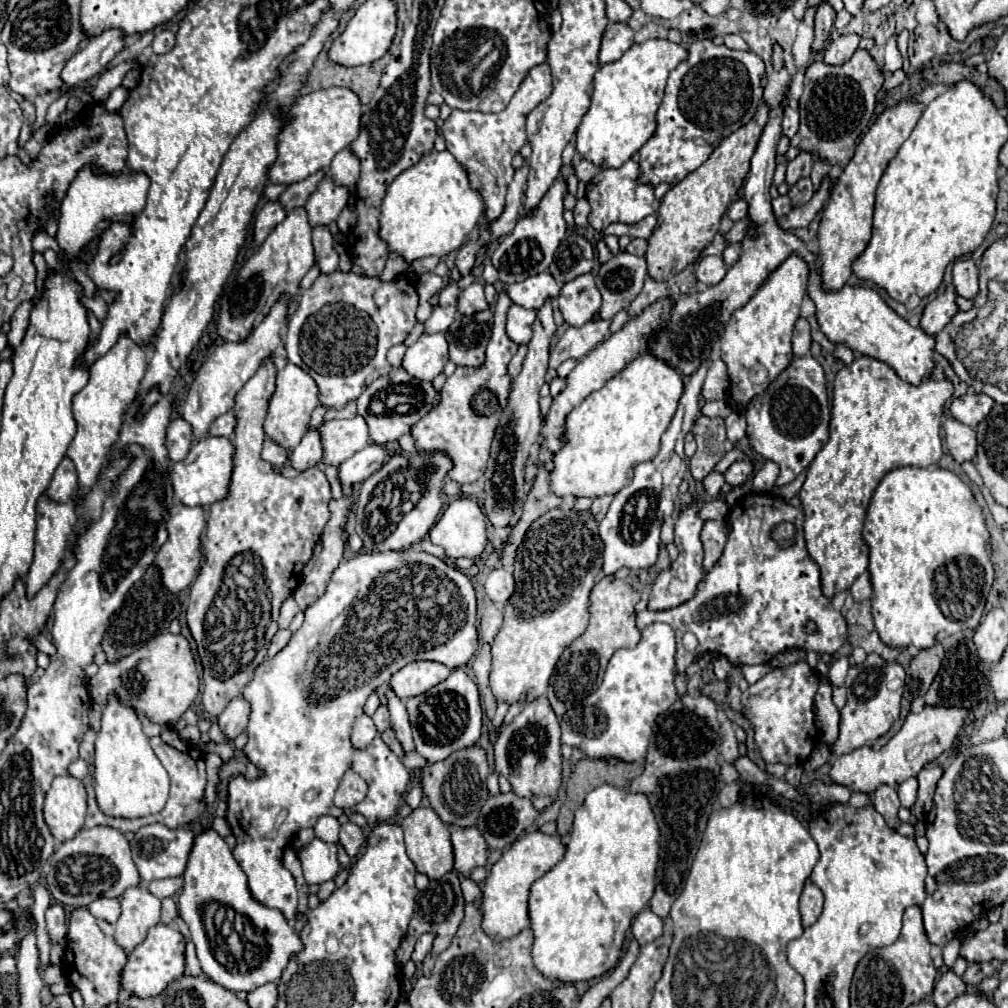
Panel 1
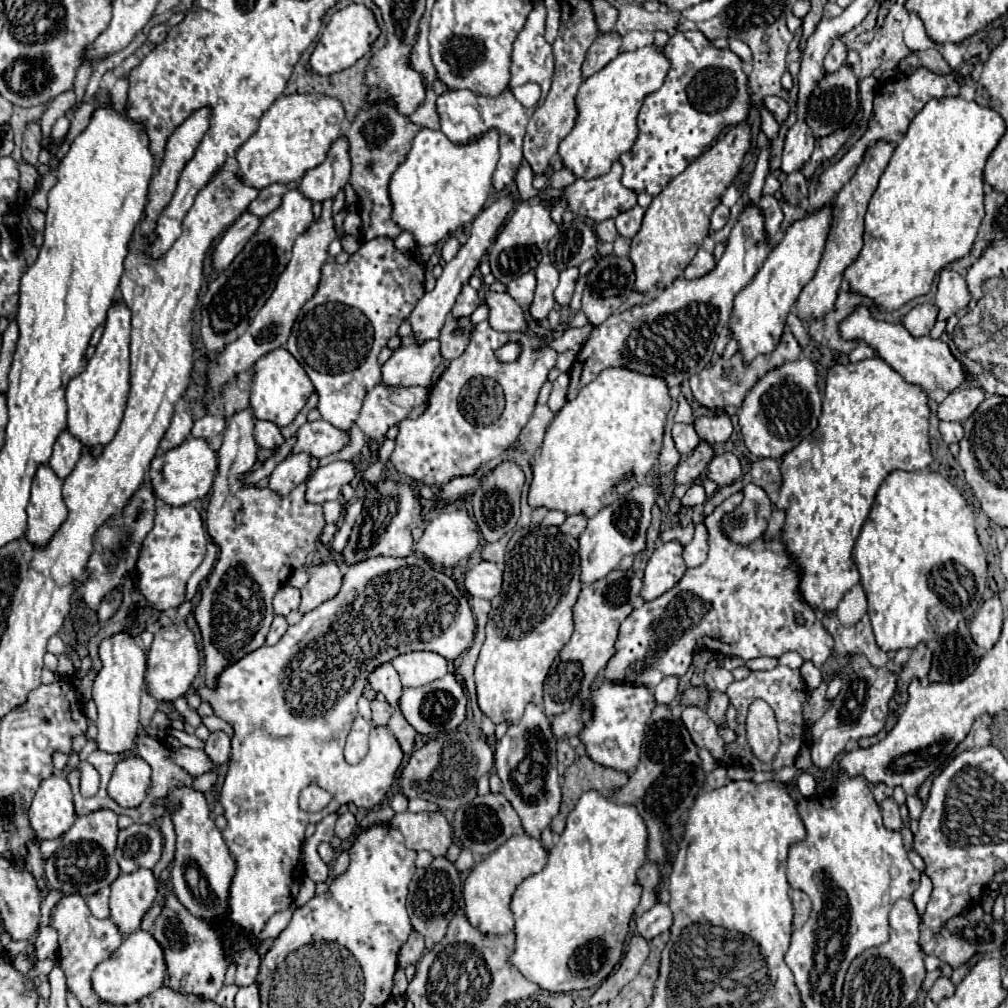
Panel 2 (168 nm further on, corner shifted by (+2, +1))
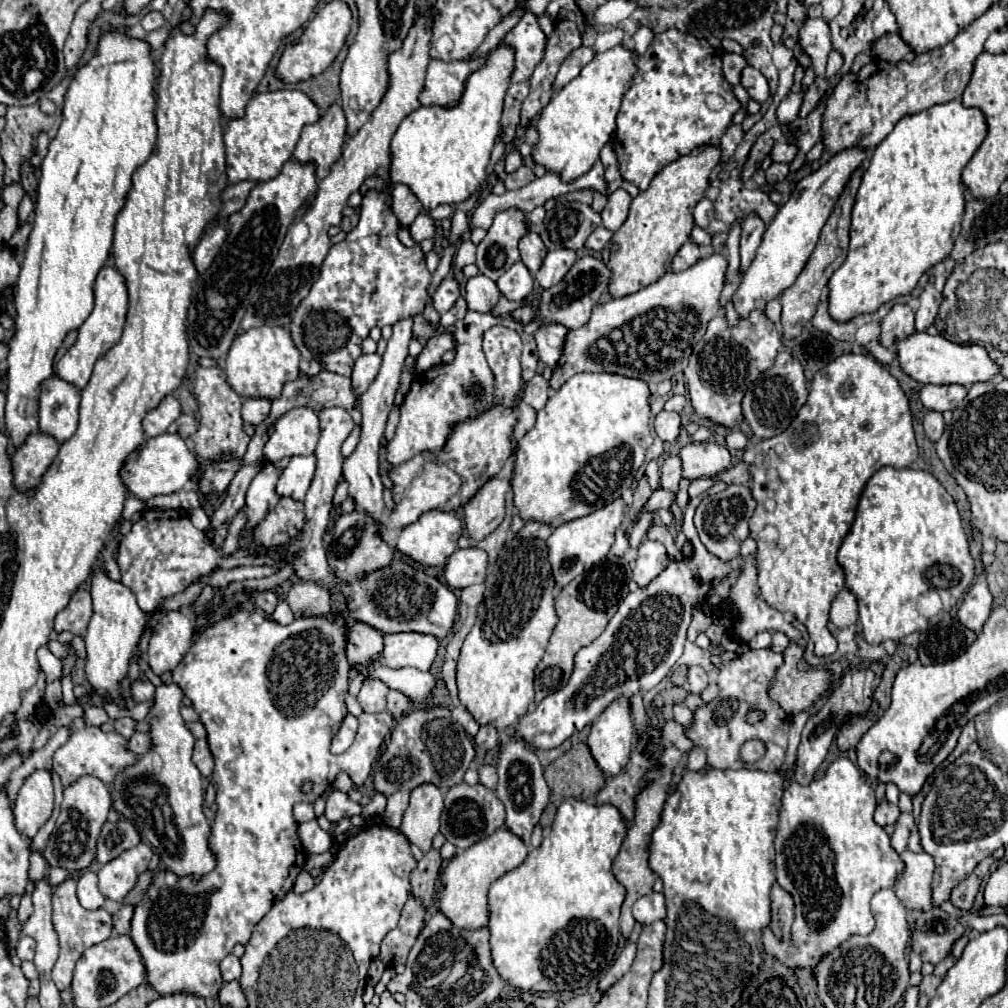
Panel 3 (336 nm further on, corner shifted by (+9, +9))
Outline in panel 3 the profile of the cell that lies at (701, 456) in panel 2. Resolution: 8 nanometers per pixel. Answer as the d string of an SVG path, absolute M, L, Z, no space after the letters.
M671 455L663 461L661 465L661 489L667 489L667 491L677 491L679 487L679 481L681 481L681 475L679 475L679 457L677 455Z

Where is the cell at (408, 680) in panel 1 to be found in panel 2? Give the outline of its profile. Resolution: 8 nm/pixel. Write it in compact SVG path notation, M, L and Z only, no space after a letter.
M414 651L394 659L394 669L400 675L402 687L422 687L448 673L446 659L430 651Z

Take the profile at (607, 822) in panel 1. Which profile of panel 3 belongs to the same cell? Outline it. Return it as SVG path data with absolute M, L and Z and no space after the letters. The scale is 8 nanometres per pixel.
M565 799L541 847L531 849L517 869L491 883L487 893L489 945L493 967L507 985L535 993L575 991L587 987L591 979L611 967L619 941L619 909L625 899L625 887L611 875L611 863L619 853L625 833L623 817L615 807Z

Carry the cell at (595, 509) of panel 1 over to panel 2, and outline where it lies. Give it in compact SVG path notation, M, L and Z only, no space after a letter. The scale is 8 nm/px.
M576 513L576 515L570 515L570 517L566 519L566 523L560 525L560 529L562 529L564 535L574 535L574 537L578 537L578 535L582 535L582 531L586 529L586 525L588 525L588 517L586 517L584 513Z

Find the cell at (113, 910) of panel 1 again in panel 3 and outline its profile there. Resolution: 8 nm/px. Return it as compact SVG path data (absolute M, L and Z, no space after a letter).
M85 871L77 881L77 897L85 909L99 909L105 903L103 893L97 889L97 875L93 871Z

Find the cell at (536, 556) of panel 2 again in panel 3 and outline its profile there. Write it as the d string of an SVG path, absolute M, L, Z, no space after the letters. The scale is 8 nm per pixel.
M517 537L507 541L493 573L485 579L485 599L477 609L475 627L465 637L457 661L459 701L481 727L493 725L503 733L505 727L517 723L527 713L533 701L535 667L557 623L553 589L555 581L547 563L545 541Z

